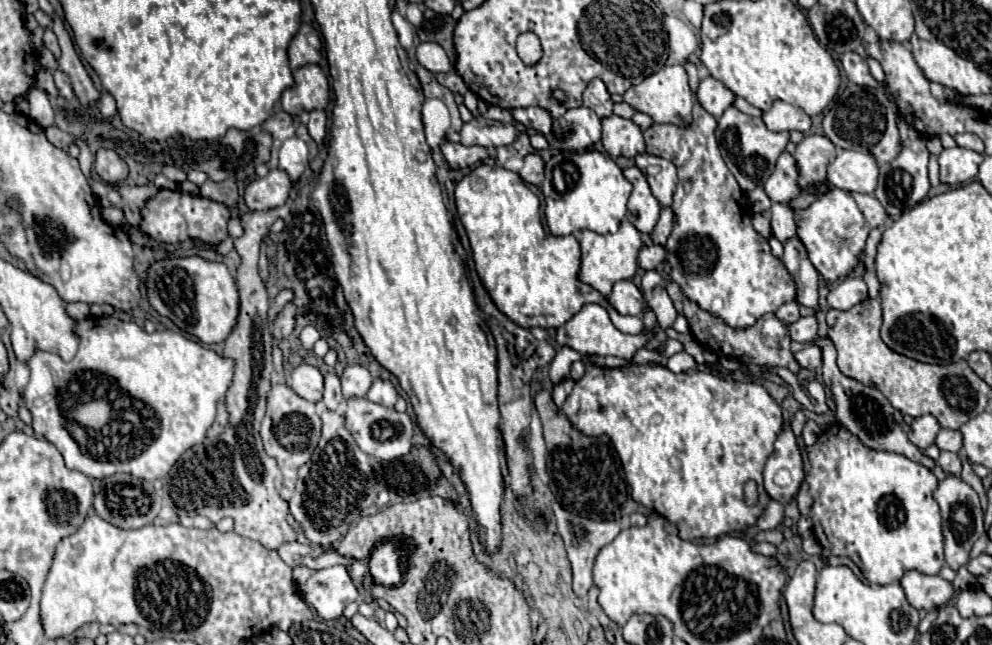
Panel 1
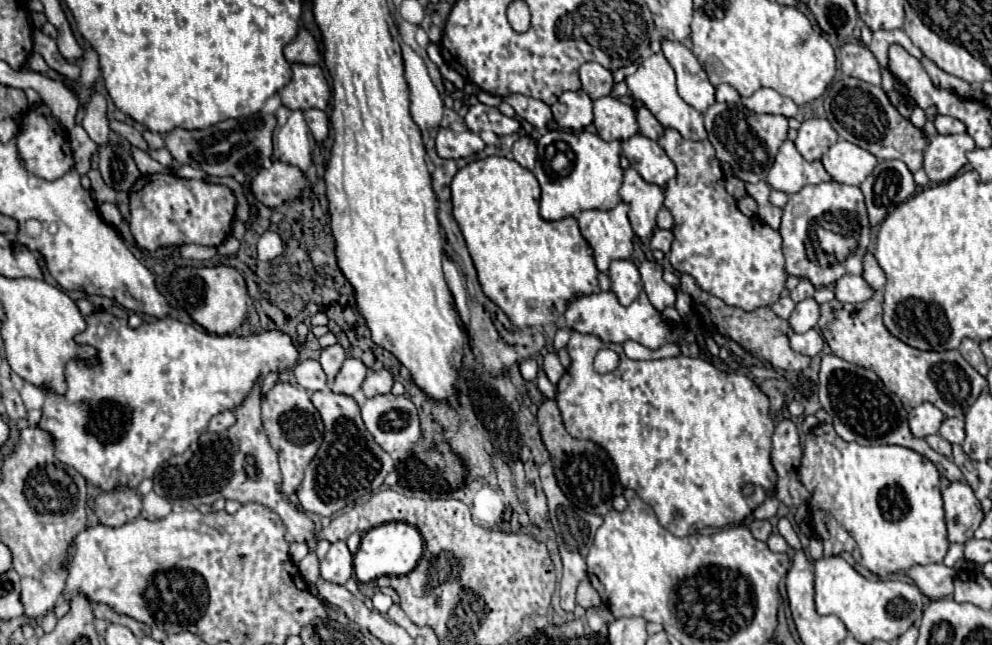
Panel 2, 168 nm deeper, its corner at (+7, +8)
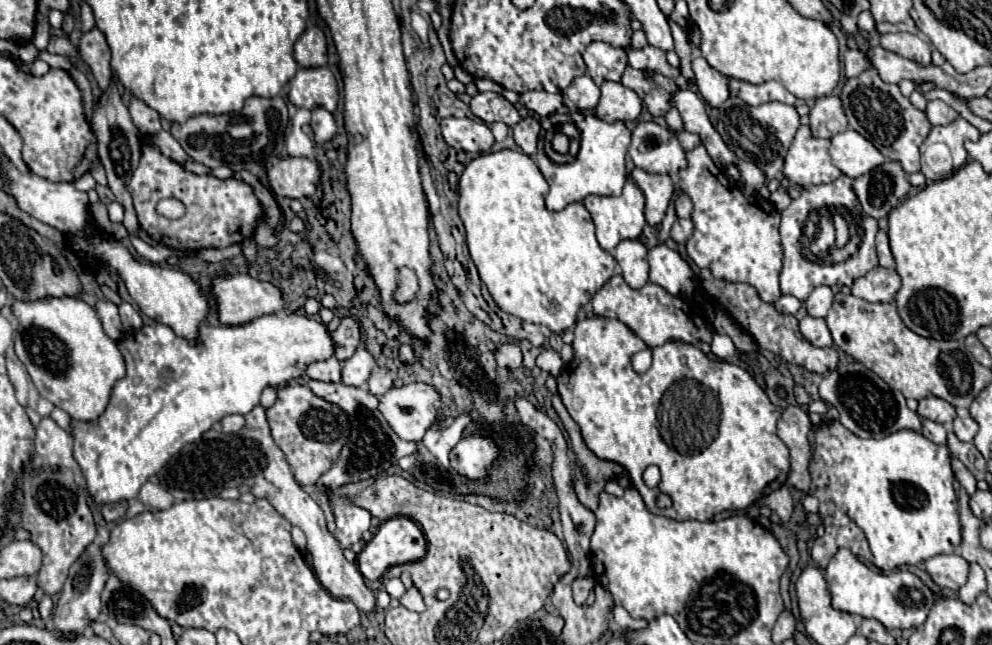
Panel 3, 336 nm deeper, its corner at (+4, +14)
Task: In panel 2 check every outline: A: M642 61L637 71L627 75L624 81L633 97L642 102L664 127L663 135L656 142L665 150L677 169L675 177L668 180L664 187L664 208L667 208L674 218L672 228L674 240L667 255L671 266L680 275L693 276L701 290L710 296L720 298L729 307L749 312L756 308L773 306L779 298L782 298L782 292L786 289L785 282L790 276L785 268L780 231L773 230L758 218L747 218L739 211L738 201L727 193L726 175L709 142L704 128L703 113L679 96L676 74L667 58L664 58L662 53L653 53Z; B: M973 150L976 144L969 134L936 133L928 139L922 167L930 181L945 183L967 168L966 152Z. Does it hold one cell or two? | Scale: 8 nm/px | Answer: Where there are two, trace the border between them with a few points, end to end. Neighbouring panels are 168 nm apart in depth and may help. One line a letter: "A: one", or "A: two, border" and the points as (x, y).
A: two, border (664, 128), (672, 127), (688, 139), (707, 139)
B: one

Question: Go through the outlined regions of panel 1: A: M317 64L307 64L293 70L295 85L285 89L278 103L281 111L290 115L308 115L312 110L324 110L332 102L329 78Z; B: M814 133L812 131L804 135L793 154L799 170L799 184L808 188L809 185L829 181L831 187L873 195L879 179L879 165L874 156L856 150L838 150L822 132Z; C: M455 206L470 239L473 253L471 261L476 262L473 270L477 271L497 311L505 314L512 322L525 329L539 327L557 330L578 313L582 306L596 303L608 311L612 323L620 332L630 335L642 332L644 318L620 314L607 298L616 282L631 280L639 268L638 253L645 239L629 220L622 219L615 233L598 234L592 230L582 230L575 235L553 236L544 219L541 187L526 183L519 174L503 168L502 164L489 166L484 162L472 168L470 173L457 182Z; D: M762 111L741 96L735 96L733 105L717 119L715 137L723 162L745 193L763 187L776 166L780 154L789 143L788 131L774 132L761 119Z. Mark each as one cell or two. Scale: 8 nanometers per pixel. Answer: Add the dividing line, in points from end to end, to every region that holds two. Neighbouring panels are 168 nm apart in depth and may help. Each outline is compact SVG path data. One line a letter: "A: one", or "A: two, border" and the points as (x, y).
A: one
B: two, border (838, 150), (826, 168), (827, 180)
C: two, border (577, 234), (576, 238), (580, 246), (579, 279), (590, 285), (598, 293), (606, 296)
D: two, border (732, 105), (745, 113), (760, 117)

